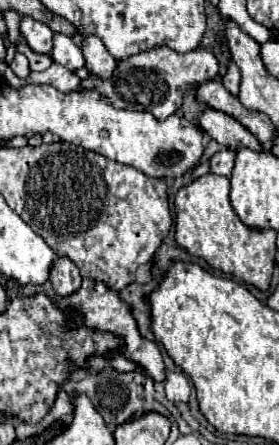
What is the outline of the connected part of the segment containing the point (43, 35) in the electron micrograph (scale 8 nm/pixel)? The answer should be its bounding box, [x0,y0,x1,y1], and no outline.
[20,17,52,55]

